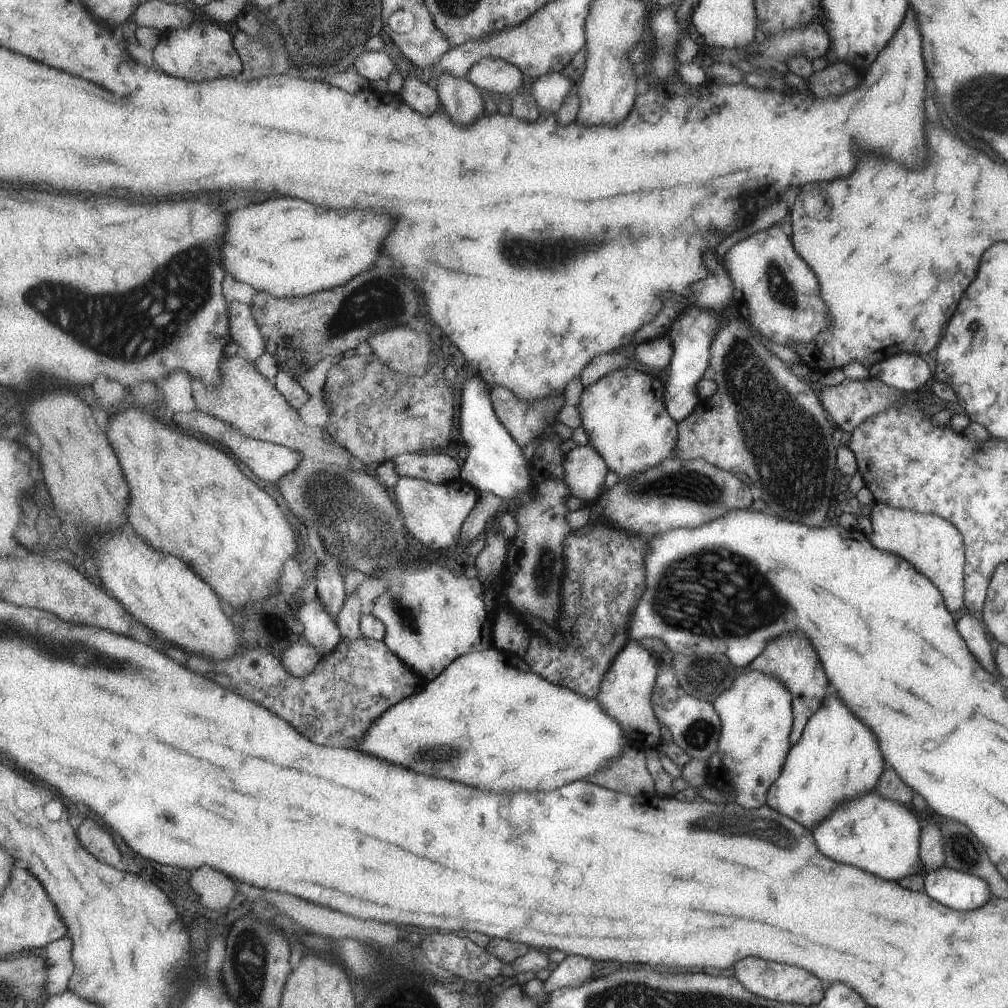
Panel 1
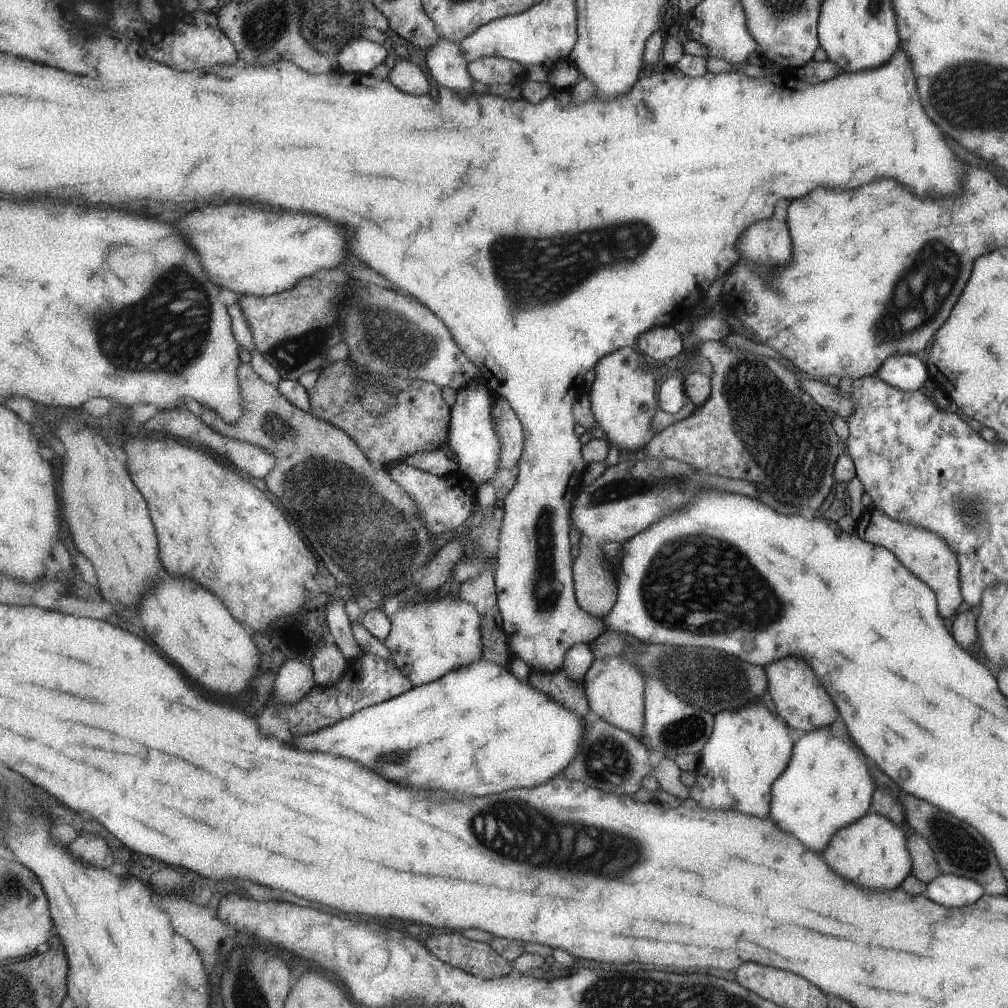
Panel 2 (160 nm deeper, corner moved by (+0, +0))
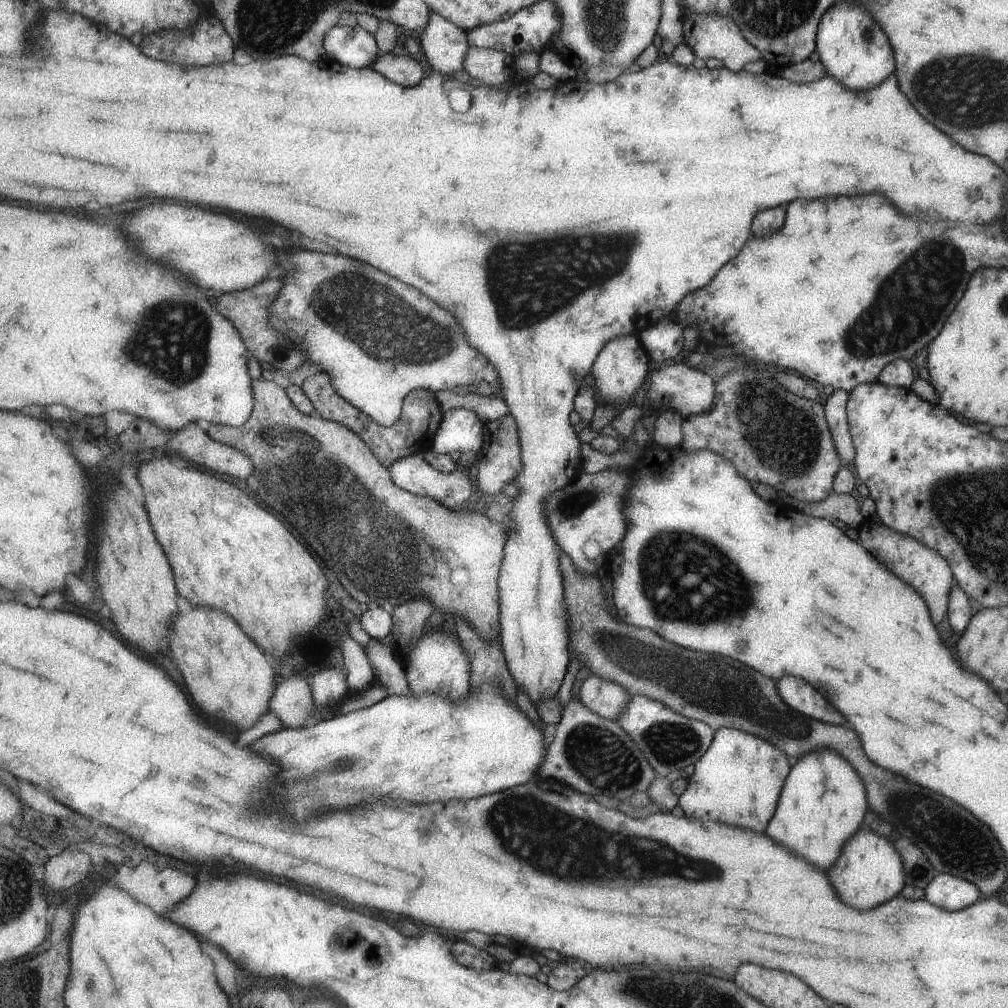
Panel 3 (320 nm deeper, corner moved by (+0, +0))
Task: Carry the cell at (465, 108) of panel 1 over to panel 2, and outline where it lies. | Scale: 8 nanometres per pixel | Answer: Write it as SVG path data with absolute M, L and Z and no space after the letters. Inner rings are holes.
M441 37L439 42L425 51L425 64L431 78L439 87L451 89L459 96L471 95L472 77L468 73L460 45Z

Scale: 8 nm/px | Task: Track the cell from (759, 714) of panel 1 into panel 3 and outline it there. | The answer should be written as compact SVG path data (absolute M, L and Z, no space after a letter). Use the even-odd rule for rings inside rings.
M717 730L713 748L692 764L693 772L684 791L678 796L677 809L681 814L727 822L737 828L763 832L765 824L775 814L780 790L788 776L789 764L785 753L761 737L738 730Z

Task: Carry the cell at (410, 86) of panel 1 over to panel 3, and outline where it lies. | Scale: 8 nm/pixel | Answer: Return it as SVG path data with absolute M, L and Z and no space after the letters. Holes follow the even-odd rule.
M391 51L381 53L369 68L388 77L390 81L401 86L415 86L423 79L421 66L409 55L393 55Z

